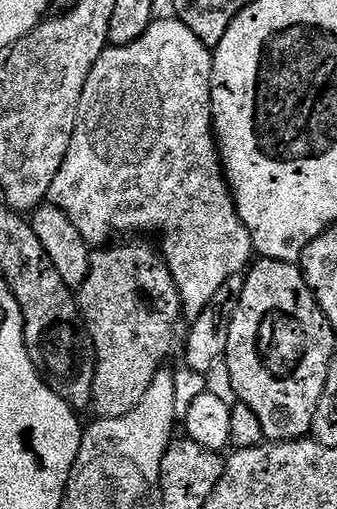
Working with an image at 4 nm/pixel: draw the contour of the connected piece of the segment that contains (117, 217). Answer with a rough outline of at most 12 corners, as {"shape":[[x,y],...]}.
{"shape":[[156,18],[90,70],[48,200],[165,244],[197,320],[253,263],[213,53]]}

